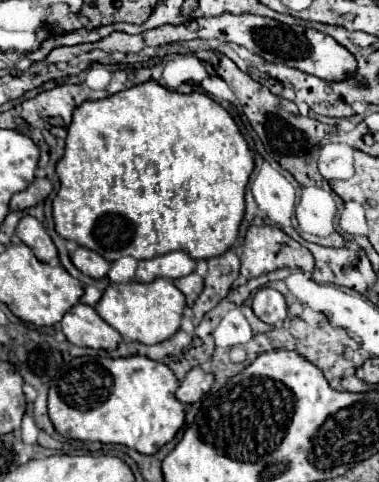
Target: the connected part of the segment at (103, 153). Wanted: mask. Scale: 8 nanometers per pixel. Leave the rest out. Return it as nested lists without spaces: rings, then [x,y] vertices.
[[[156,80],[122,90],[102,100],[80,104],[68,126],[64,156],[56,164],[60,190],[54,198],[56,232],[86,246],[108,262],[122,256],[144,260],[174,250],[186,250],[194,260],[226,252],[244,218],[244,190],[254,170],[254,158],[234,118],[202,92],[178,94]]]

